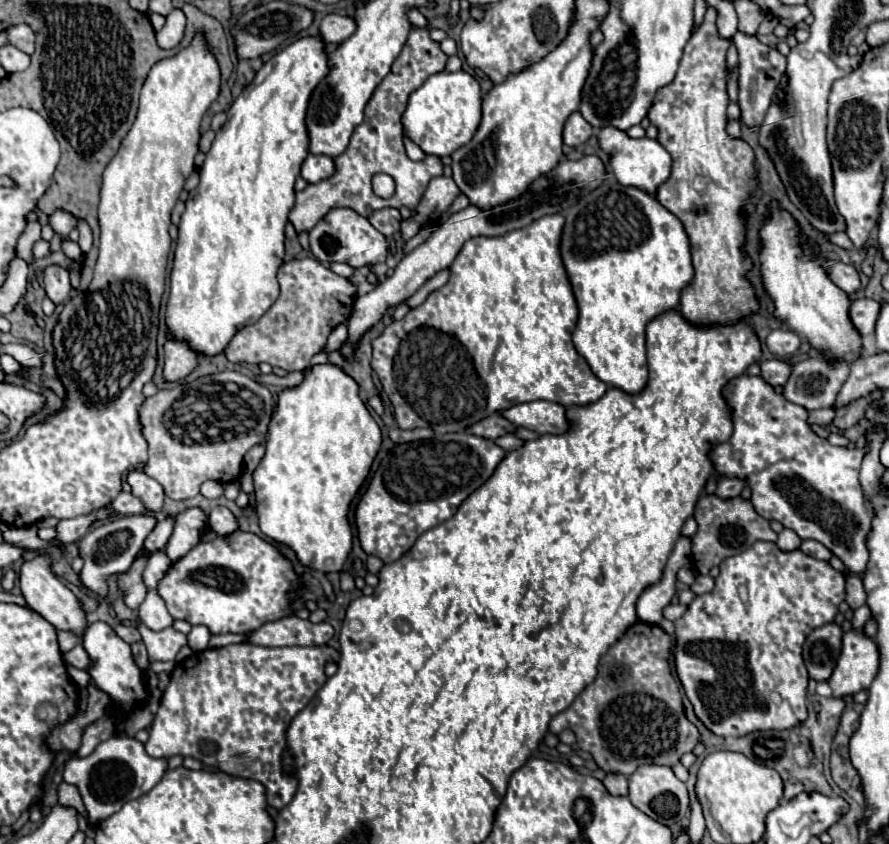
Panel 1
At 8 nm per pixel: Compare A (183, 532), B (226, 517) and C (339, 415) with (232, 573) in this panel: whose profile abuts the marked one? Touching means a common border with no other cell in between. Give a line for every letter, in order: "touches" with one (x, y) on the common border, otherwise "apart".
A: touches (186, 553)
B: touches (228, 534)
C: touches (270, 539)

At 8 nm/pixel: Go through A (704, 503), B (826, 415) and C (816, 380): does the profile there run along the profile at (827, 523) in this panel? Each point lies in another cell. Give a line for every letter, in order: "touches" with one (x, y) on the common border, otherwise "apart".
A: touches (758, 512)
B: touches (806, 420)
C: touches (794, 403)

